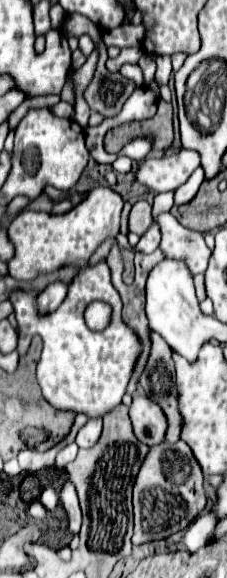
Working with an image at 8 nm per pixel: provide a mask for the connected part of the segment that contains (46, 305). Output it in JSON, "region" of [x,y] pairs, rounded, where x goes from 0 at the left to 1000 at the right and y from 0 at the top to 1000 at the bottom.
{"region":[[[242,488],[242,491],[216,491],[172,512],[163,512],[163,540],[181,547],[207,547],[225,540],[242,540],[260,533],[260,526],[286,519],[295,512],[295,491],[269,491],[269,488]]]}

